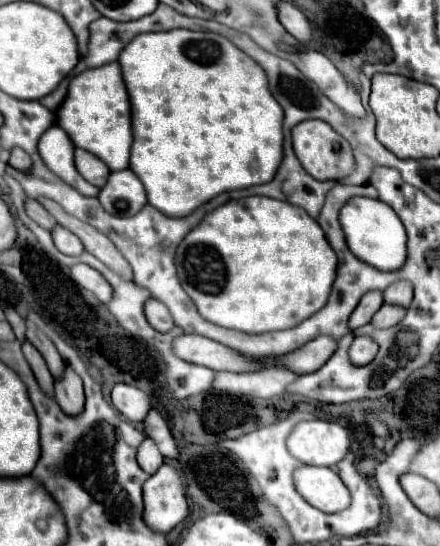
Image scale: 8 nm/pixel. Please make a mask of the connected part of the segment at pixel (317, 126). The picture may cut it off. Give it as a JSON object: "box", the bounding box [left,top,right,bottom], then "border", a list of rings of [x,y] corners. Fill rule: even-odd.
{"box":[292,120,354,180],"border":[[[304,120],[296,124],[292,128],[292,148],[304,170],[318,180],[338,180],[350,174],[350,170],[354,170],[354,156],[350,144],[322,120]]]}

